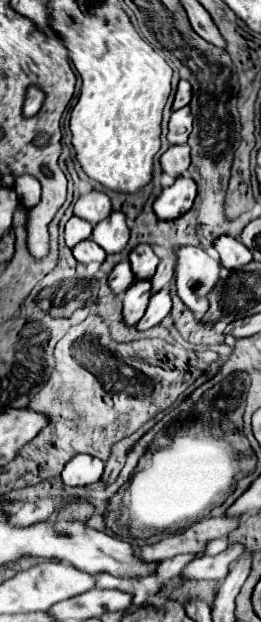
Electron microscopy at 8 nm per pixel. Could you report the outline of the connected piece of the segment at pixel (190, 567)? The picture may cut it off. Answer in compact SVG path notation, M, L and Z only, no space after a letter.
M234 543L230 545L224 553L220 555L214 555L214 557L198 557L194 559L192 563L188 563L184 567L184 575L188 579L216 579L216 581L222 581L228 571L230 571L230 565L244 553L244 545L242 543Z

